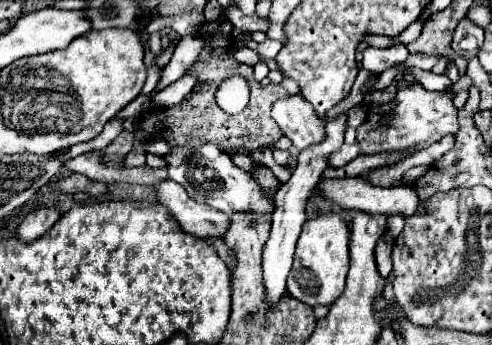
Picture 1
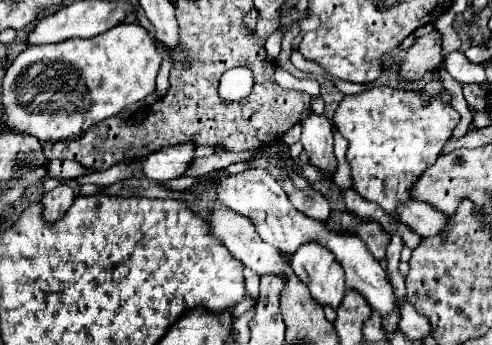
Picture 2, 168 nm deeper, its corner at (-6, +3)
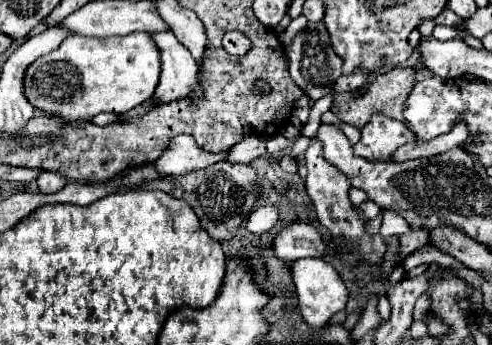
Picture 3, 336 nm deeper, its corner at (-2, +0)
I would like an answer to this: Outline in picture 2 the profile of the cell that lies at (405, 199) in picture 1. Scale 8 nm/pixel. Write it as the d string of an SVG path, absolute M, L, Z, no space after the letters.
M409 199L403 205L399 205L397 217L421 237L427 237L435 231L439 233L439 229L443 227L443 221L447 221L441 211L433 209L431 205L423 201L415 201L415 199Z

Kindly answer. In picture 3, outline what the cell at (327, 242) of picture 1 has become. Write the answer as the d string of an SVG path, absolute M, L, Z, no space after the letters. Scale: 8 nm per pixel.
M299 258L293 264L293 282L297 286L297 296L299 296L297 310L303 318L303 322L309 324L311 328L327 326L331 316L335 312L343 310L345 304L347 304L347 294L349 292L347 292L343 280L335 272L335 268L331 264L327 264L325 260L321 260L321 258Z

